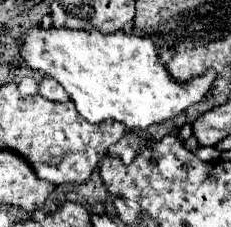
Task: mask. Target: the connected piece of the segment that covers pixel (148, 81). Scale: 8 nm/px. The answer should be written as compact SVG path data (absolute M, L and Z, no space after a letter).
M39 25L31 27L21 37L19 53L29 69L41 71L45 77L61 83L79 115L89 123L115 119L127 129L147 129L153 123L173 119L189 105L199 103L215 79L215 71L209 69L205 75L179 85L169 77L151 39L127 35L123 31L103 35L99 29L43 29Z

